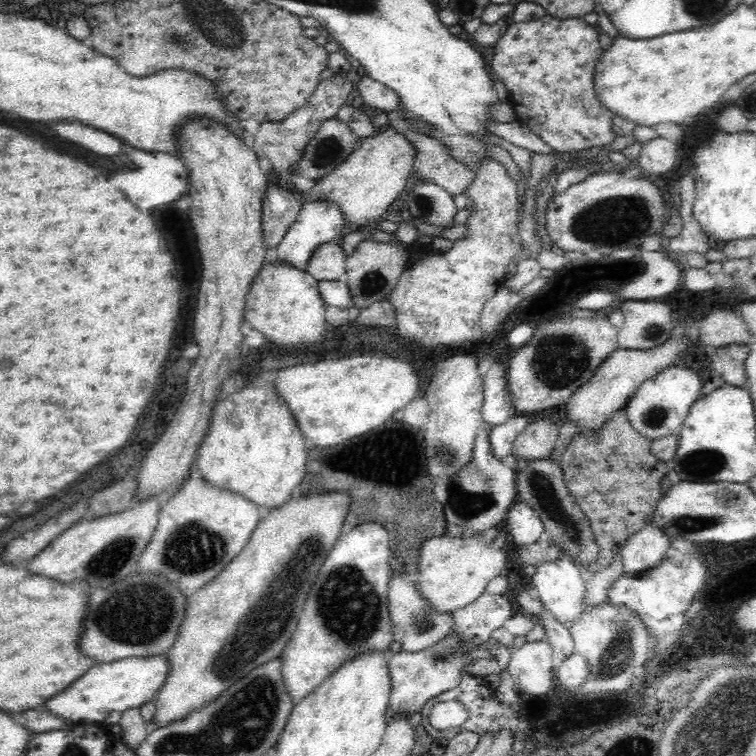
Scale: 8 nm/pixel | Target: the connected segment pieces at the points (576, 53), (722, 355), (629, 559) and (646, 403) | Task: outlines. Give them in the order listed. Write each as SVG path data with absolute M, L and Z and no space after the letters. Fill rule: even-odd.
M548 14L532 22L510 22L508 30L495 46L492 68L495 76L510 91L511 104L524 106L526 120L520 121L520 124L528 126L555 152L572 153L591 146L602 146L615 138L611 129L614 114L598 102L593 87L596 62L604 52L598 40L599 30L597 25L586 23L582 17L562 20Z
M734 344L717 348L712 358L712 372L720 376L726 384L748 388L749 382L745 371L745 360L749 354L749 346Z
M649 523L640 532L630 536L623 545L621 574L634 578L642 572L648 572L650 568L656 568L664 562L670 548L670 541L663 532Z
M677 365L662 370L658 376L643 382L628 400L626 407L623 409L628 423L641 436L648 438L650 441L670 436L677 437L692 404L707 389L702 386L702 382L704 380L700 380L700 374L692 372L688 366Z

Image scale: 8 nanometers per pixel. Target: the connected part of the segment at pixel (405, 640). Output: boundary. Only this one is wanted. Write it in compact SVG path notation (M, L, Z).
M392 573L388 584L388 600L390 609L393 640L400 642L401 650L420 652L438 644L440 640L451 634L452 615L436 614L430 605L418 594L412 577Z

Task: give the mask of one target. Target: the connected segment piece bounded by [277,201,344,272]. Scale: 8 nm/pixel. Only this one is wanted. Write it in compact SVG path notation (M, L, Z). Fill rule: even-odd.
M322 201L302 204L298 218L296 218L294 224L290 225L286 236L277 246L277 262L307 272L308 264L310 264L316 248L319 248L322 244L335 242L336 236L340 236L342 228L344 228L343 218L336 205Z

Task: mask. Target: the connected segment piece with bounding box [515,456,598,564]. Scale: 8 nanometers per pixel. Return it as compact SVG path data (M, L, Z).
M551 456L541 459L528 459L519 463L515 472L517 474L517 500L528 502L538 512L547 536L552 537L565 552L572 554L572 557L576 559L576 564L580 561L582 563L593 561L598 555L598 547L594 545L594 538L591 536L587 518L577 507L565 487L559 462L555 462Z

